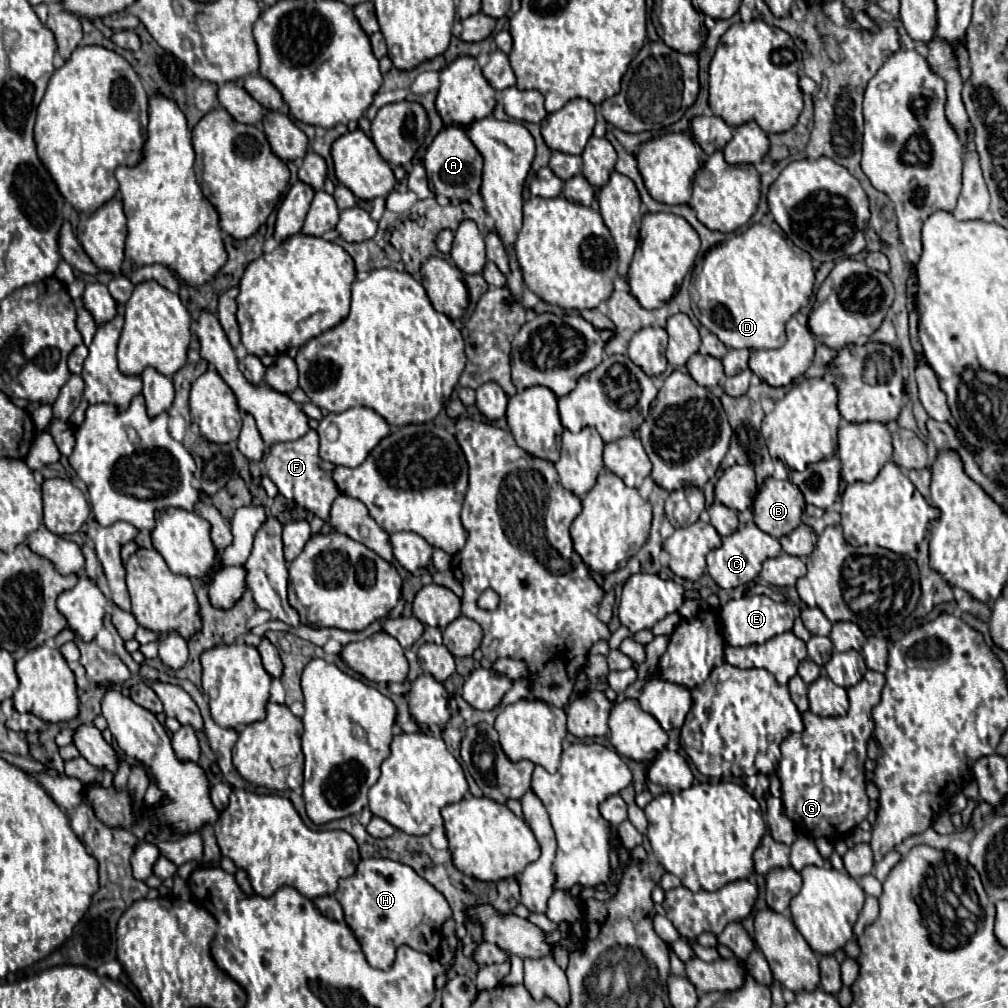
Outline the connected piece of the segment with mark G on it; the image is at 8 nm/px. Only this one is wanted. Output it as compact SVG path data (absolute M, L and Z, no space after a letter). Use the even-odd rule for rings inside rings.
M867 671L857 685L847 689L851 703L847 715L819 717L805 711L801 713L805 729L785 737L781 743L777 777L781 781L783 813L813 839L841 839L869 813L869 797L865 793L865 761L867 743L875 727L871 709L881 701L883 685L883 673Z

